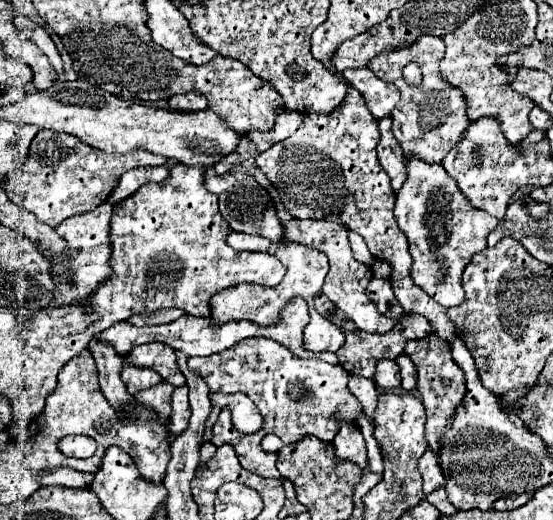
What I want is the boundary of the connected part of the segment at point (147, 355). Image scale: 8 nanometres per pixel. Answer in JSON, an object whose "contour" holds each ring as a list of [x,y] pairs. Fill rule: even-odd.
{"contour":[[[144,343],[134,347],[124,361],[132,363],[134,367],[148,367],[154,369],[156,373],[162,375],[164,381],[172,383],[174,387],[186,385],[186,377],[182,375],[182,371],[178,369],[176,363],[176,351],[172,347],[166,347],[164,343]]]}

